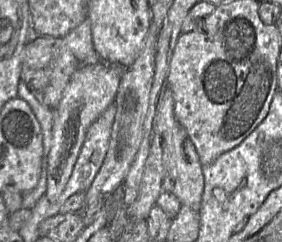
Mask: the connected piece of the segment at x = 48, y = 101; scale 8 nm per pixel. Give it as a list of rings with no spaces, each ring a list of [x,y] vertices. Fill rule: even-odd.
[[[37,36],[29,40],[24,48],[20,79],[43,106],[54,110],[79,66],[79,61],[62,38]]]

